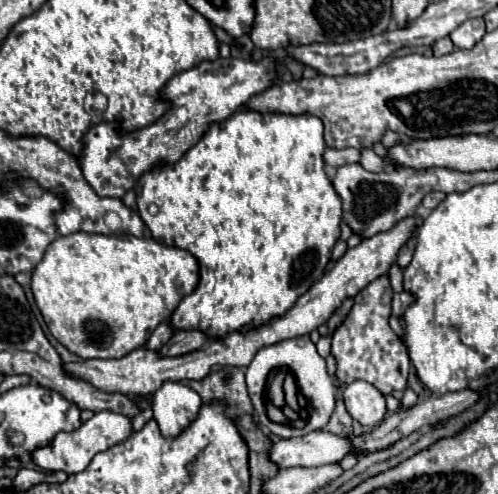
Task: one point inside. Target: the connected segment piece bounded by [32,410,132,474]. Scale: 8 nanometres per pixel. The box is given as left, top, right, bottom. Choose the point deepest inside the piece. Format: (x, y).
(72, 451)

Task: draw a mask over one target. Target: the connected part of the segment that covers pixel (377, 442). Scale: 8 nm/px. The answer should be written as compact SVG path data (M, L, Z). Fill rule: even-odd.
M466 388L466 390L460 390L460 392L448 392L448 394L442 394L442 396L430 396L430 398L426 398L426 400L420 400L416 406L412 406L412 408L408 408L408 410L394 412L392 416L384 418L376 428L364 432L364 434L356 434L356 436L350 440L350 446L352 446L354 454L346 454L346 458L342 458L342 462L338 462L338 464L340 464L344 470L350 470L350 468L358 462L358 458L360 458L362 454L370 454L370 452L388 448L390 444L394 444L396 440L400 440L400 438L412 434L414 430L422 430L422 428L426 428L426 426L430 426L430 424L436 424L438 420L444 420L444 418L448 418L448 416L454 416L454 414L458 414L458 412L462 412L462 410L470 408L478 398L480 398L478 392Z

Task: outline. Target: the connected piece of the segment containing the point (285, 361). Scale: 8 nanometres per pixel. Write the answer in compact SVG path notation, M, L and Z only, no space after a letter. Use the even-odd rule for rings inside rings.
M308 336L288 338L288 340L282 340L282 342L260 348L258 354L254 356L254 360L250 362L248 370L246 370L246 384L248 384L248 392L250 392L250 400L254 404L254 410L258 412L260 426L264 430L268 430L270 434L280 436L280 438L294 438L294 436L302 436L302 434L308 434L308 432L314 432L314 430L322 430L328 424L328 420L334 412L334 404L336 404L334 382L330 380L330 376L326 372L324 358L316 352L316 346L312 344L312 340ZM282 366L288 366L288 370L294 374L298 390L304 394L304 398L308 402L308 406L306 406L308 420L302 422L302 424L276 424L266 414L266 384L270 382L272 372L282 368Z

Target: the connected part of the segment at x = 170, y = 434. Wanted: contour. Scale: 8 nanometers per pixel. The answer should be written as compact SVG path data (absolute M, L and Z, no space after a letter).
M164 382L152 398L154 420L166 438L176 438L194 422L202 406L202 400L194 390L180 382Z

